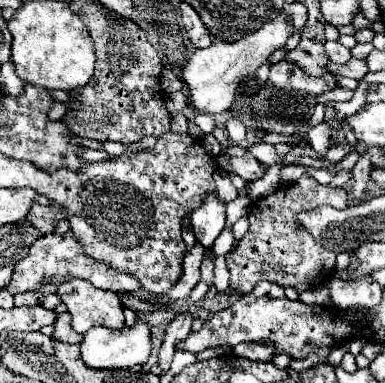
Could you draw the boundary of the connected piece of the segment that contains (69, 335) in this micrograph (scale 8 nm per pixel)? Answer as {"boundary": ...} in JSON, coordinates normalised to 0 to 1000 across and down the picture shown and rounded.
{"boundary":[[[161,815],[161,820],[151,820],[151,830],[140,841],[135,883],[151,888],[151,893],[171,893],[171,898],[208,898],[218,877],[187,862],[187,851],[182,851],[182,820]]]}

